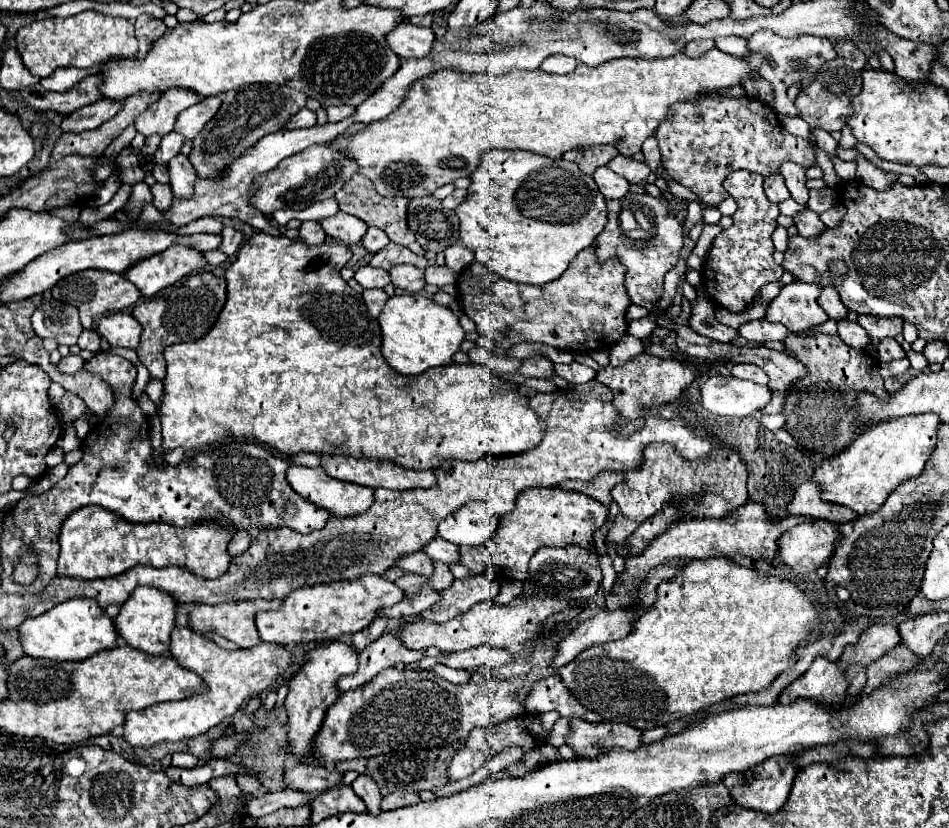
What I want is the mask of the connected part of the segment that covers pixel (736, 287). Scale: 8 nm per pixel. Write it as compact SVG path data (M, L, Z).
M734 170L724 180L726 192L736 200L738 210L732 214L734 224L728 230L722 230L708 252L708 258L704 260L702 268L702 284L708 290L710 298L724 306L730 312L742 312L752 306L752 298L756 292L768 284L776 282L782 276L782 266L778 266L772 260L774 244L772 244L772 232L776 230L776 218L780 214L778 206L768 202L764 188L764 178L756 172L746 170Z

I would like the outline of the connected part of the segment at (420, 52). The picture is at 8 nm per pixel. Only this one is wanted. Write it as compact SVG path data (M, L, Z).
M404 20L388 34L386 40L392 46L392 50L402 60L406 60L406 58L426 58L436 38L432 28L412 26L408 20Z

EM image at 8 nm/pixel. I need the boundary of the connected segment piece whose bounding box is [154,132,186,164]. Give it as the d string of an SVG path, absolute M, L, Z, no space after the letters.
M170 132L170 134L162 136L162 144L160 144L158 152L154 154L156 164L168 164L168 162L180 152L184 140L186 140L186 138L184 138L182 134L176 134L176 132Z

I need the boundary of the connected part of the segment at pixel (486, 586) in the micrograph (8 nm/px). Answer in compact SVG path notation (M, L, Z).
M484 574L456 580L446 592L442 592L444 598L436 606L424 610L420 618L430 622L448 622L470 610L474 604L492 600L498 592L500 592L500 581L488 578Z

